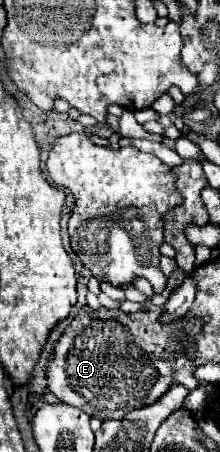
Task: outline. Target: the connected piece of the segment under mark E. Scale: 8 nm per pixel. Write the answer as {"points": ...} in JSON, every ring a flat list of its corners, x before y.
{"points":[[161,307,133,315,121,309,81,309,55,345,47,369,49,391,59,401,101,421,123,417,133,409,155,403,173,383,181,383,193,391,199,385,193,377,195,363,187,357,173,361,173,353,185,335,201,333,201,323,195,319,177,319,165,325,159,323,159,315]]}

